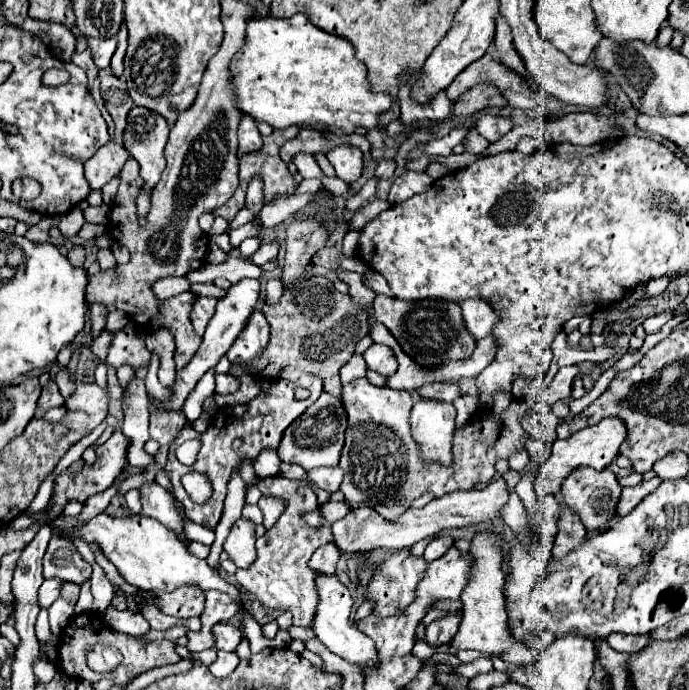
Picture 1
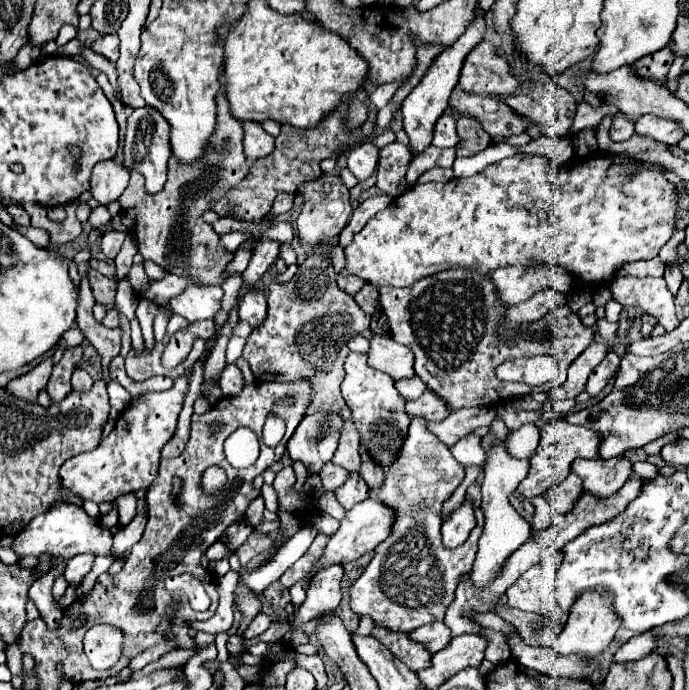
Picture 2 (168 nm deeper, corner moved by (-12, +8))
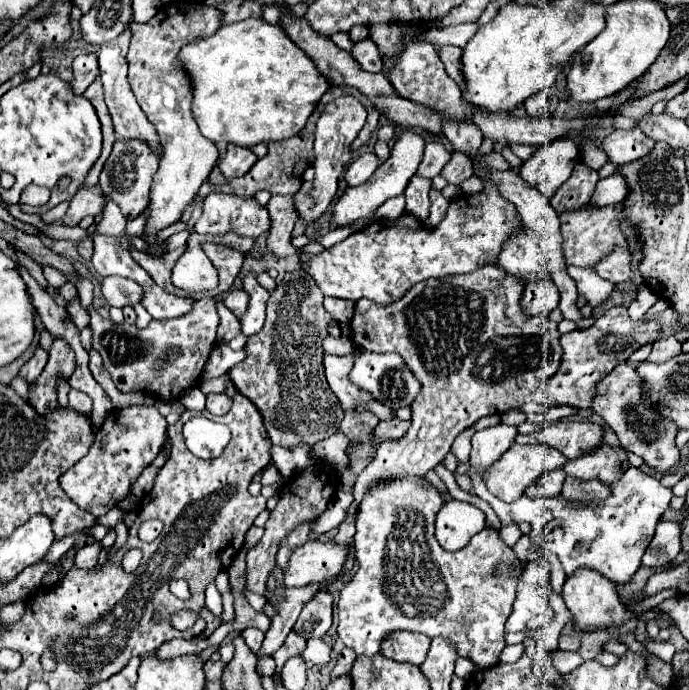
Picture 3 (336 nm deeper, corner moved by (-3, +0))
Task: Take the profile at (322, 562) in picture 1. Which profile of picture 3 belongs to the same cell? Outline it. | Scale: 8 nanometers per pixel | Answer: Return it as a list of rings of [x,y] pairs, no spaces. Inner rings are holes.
[[[319,592],[319,596],[315,596],[315,600],[311,600],[311,604],[307,604],[307,608],[303,608],[303,612],[299,614],[297,622],[293,624],[293,632],[303,636],[305,640],[323,638],[331,628],[331,600],[331,594]]]

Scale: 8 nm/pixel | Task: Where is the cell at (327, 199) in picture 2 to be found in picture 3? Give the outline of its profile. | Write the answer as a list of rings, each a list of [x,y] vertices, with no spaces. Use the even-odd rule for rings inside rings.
[[[339,96],[335,100],[331,100],[323,114],[317,120],[317,132],[315,132],[315,180],[313,182],[303,182],[299,192],[295,194],[295,206],[299,216],[307,222],[307,226],[313,224],[315,218],[319,218],[329,204],[335,198],[337,192],[337,184],[339,184],[339,176],[345,172],[349,160],[351,160],[351,144],[355,142],[359,130],[363,128],[367,118],[367,112],[363,108],[363,104],[353,98],[353,96]]]

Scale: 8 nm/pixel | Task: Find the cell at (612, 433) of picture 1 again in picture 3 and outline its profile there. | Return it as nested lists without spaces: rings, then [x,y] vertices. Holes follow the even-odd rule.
[[[513,444],[507,452],[503,452],[499,456],[499,460],[495,464],[491,464],[483,474],[483,482],[485,486],[489,488],[489,492],[493,492],[497,498],[501,498],[503,502],[513,502],[517,500],[525,488],[529,484],[533,484],[543,472],[547,470],[555,470],[555,468],[561,468],[563,464],[567,462],[565,456],[559,456],[559,452],[555,452],[555,448],[547,448],[543,444],[535,444],[535,446],[519,446],[519,444]]]

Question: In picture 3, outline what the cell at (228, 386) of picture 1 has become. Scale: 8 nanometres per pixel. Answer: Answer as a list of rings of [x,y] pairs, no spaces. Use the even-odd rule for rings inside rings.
[[[209,394],[205,408],[207,408],[211,414],[215,414],[215,416],[227,414],[229,408],[231,408],[231,398],[227,398],[225,394]]]

